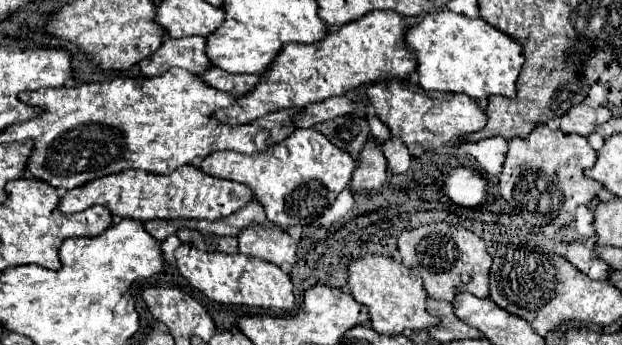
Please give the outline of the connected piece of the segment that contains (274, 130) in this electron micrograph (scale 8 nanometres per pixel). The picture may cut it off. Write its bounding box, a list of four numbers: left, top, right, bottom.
[256,110,298,144]

